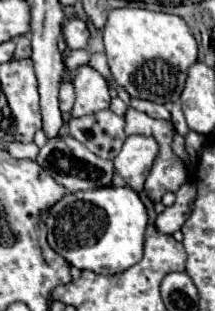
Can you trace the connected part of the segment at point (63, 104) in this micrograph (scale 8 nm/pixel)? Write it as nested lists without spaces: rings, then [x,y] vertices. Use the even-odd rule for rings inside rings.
[[[64,81],[60,87],[60,111],[70,113],[72,105],[74,105],[74,87],[72,87],[72,83]]]

